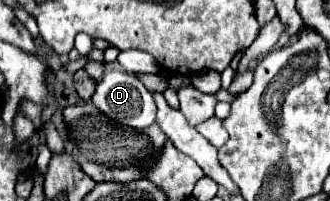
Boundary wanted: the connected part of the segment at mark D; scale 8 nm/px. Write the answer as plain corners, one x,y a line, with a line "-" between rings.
117,69
107,71
103,75
103,79
97,83
97,91
91,97
91,103
97,109
101,109
109,119
113,119
115,123
121,123
125,127
147,129
155,122
156,105
152,93
143,87
143,83
135,75
125,73
125,71
117,71

